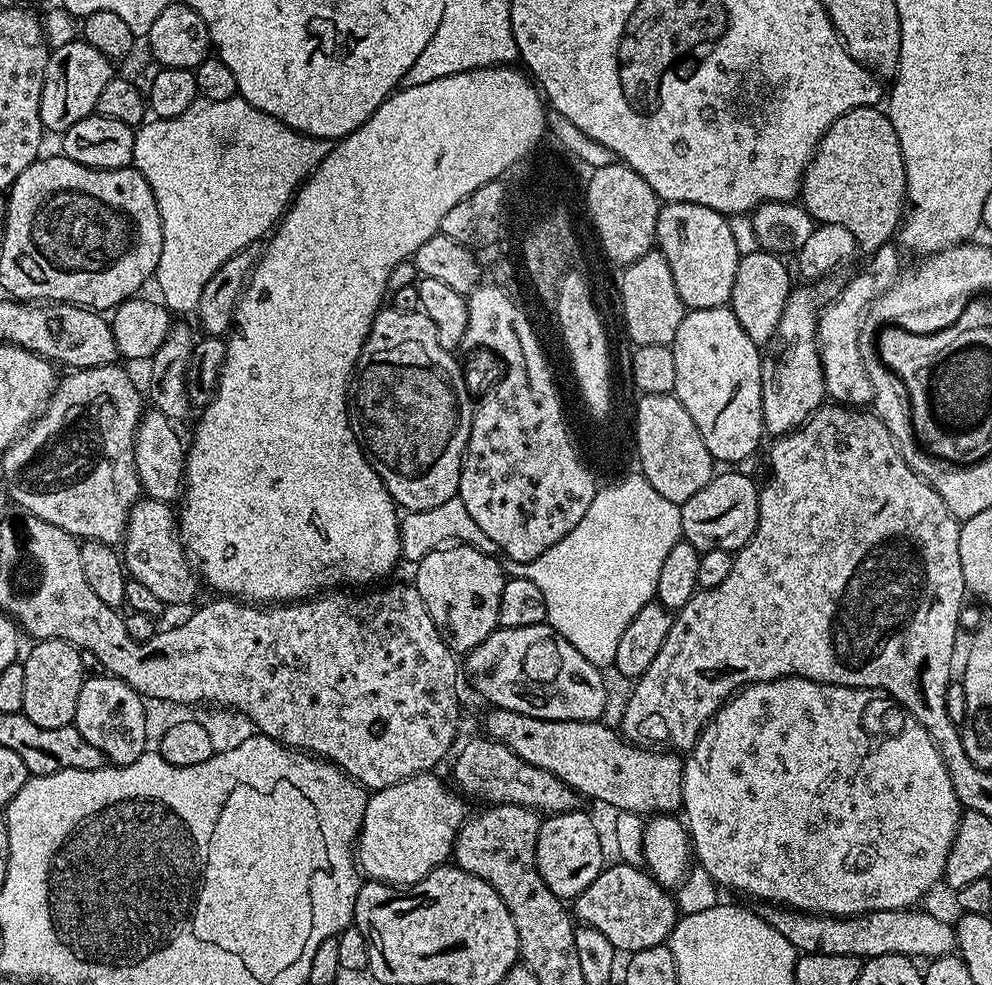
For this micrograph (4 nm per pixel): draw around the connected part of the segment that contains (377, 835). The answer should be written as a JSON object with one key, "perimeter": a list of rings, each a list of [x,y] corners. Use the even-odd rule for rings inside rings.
{"perimeter":[[[420,772],[417,776],[406,778],[394,786],[375,789],[366,802],[366,814],[360,827],[360,836],[356,840],[354,855],[359,871],[368,880],[377,880],[379,884],[407,886],[417,884],[424,876],[441,867],[444,860],[444,804],[432,800],[424,804],[424,796],[440,796],[444,784],[432,772]]]}

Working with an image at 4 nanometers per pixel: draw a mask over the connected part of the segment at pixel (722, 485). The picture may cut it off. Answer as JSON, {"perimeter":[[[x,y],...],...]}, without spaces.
{"perimeter":[[[735,470],[724,471],[728,472],[722,473],[721,476],[720,473],[713,475],[711,482],[702,486],[702,490],[694,494],[694,498],[680,505],[680,535],[700,552],[709,552],[717,548],[735,554],[742,546],[746,546],[746,542],[750,542],[754,530],[758,527],[760,488],[757,481],[750,477],[743,477]]]}

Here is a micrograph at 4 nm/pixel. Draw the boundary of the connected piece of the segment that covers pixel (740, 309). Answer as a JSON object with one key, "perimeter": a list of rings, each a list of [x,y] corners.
{"perimeter":[[[763,249],[741,256],[738,271],[734,278],[734,288],[731,290],[729,307],[739,325],[742,326],[750,340],[758,346],[767,345],[776,335],[778,322],[781,321],[782,310],[788,301],[792,289],[790,272],[781,257],[765,252]]]}

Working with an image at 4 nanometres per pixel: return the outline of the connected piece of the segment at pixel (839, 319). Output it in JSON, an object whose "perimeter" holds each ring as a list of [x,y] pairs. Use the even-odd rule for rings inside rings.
{"perimeter":[[[886,243],[869,257],[867,270],[860,271],[839,294],[821,309],[816,340],[819,342],[820,364],[823,366],[824,387],[827,395],[837,403],[860,408],[872,400],[870,380],[866,378],[865,366],[858,351],[860,321],[868,306],[881,296],[898,277],[900,265],[899,249]]]}

